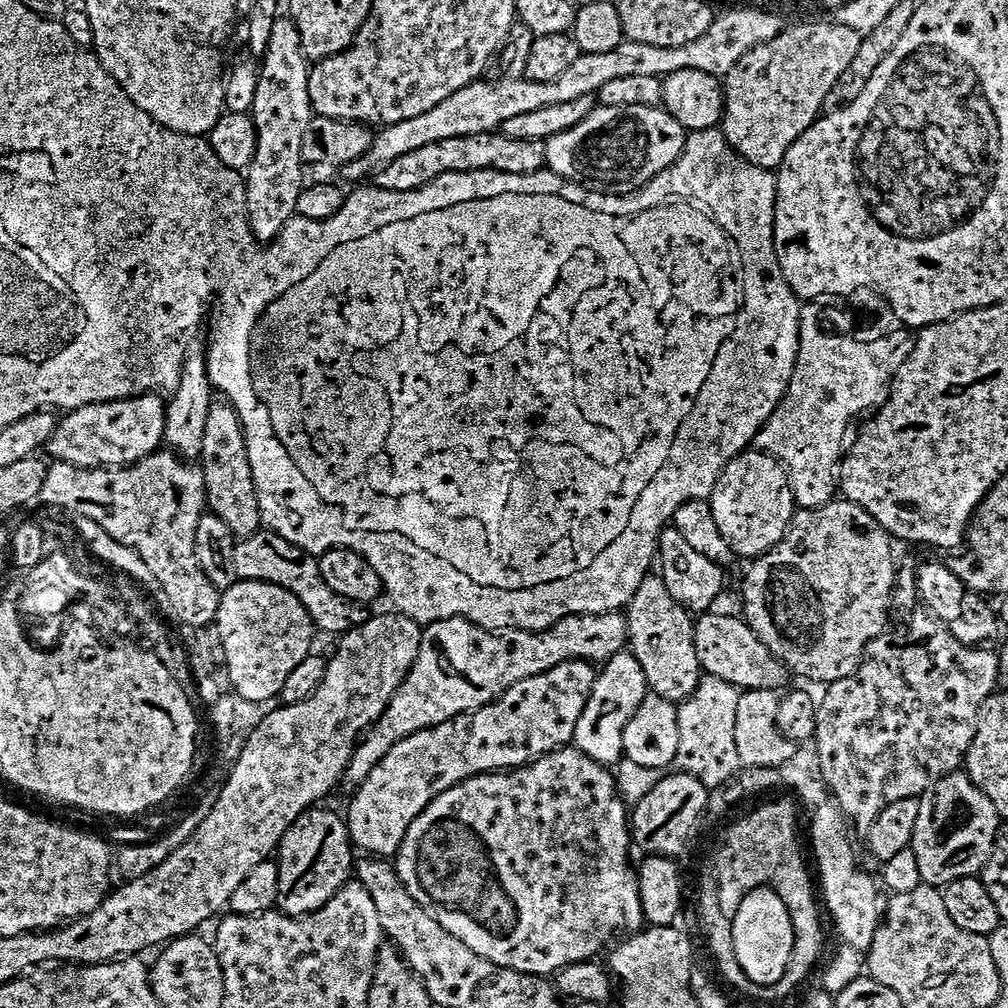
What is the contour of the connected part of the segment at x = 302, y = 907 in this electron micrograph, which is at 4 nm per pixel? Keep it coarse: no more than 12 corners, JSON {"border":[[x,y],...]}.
{"border":[[313,806],[278,845],[276,908],[318,910],[354,868],[345,817]]}

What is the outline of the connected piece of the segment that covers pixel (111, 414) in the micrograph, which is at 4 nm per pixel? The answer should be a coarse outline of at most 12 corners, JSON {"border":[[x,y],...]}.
{"border":[[163,395],[67,409],[46,450],[118,468],[161,447]]}

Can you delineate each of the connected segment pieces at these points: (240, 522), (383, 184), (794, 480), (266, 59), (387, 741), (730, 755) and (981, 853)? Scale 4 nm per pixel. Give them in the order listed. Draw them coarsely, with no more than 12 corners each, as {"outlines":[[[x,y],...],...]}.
{"outlines":[[[234,406],[206,410],[198,463],[210,511],[237,538],[260,531]],[[503,132],[442,138],[374,173],[382,190],[414,190],[447,172],[530,174],[543,140]],[[801,311],[788,385],[751,442],[796,508],[833,499],[848,423],[912,349]],[[277,15],[250,109],[244,189],[267,242],[306,187],[310,61]],[[623,611],[548,628],[423,625],[420,649],[344,771],[514,682],[625,647]],[[701,675],[676,704],[675,767],[716,788],[742,767],[741,689]],[[967,772],[918,799],[910,847],[921,881],[977,875],[998,817]]]}

